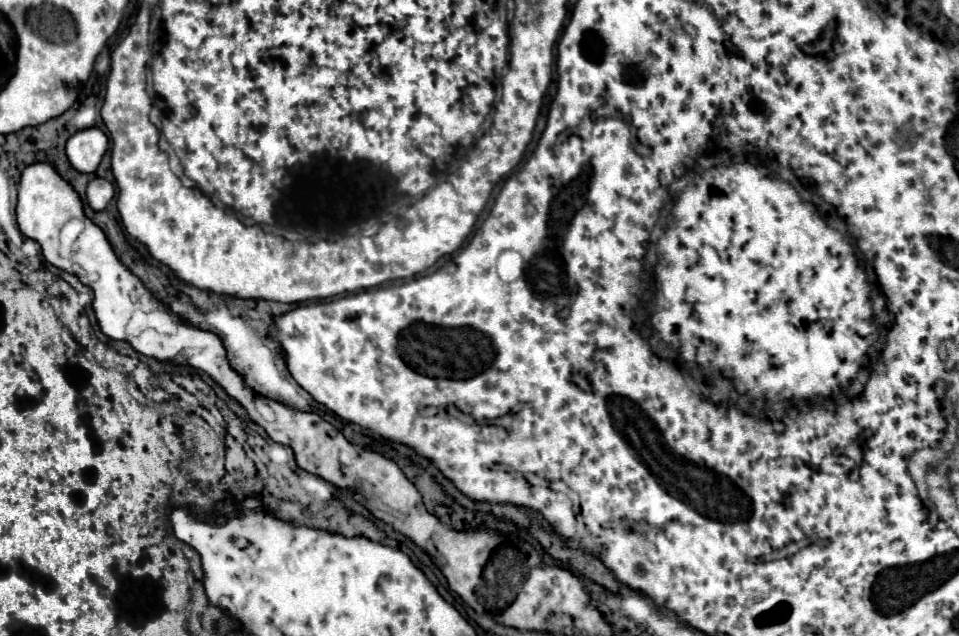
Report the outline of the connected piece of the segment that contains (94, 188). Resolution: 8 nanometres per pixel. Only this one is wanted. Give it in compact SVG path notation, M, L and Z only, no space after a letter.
M94 179L88 189L86 189L86 197L88 197L88 203L94 211L102 211L106 209L106 205L114 199L116 191L114 191L114 185L106 179Z

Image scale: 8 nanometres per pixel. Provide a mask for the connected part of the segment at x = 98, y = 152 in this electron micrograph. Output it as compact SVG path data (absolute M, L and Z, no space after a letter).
M90 127L74 133L66 143L66 155L80 173L94 173L108 151L108 137L102 129Z

